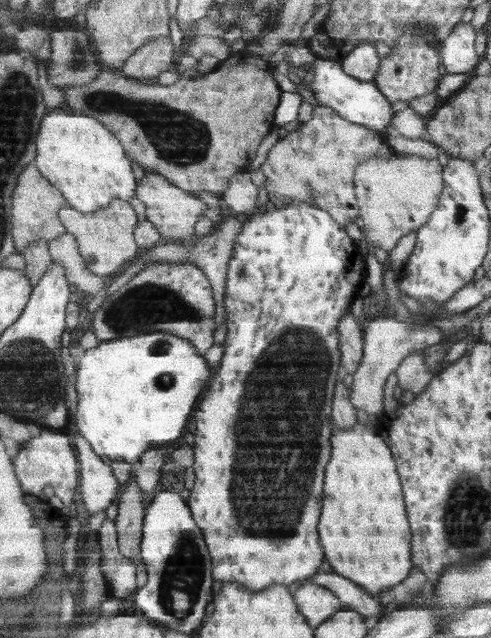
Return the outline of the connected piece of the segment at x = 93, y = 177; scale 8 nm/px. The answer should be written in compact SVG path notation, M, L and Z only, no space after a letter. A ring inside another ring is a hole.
M51 110L44 117L36 144L40 146L36 158L40 172L63 192L68 206L74 210L88 214L108 208L115 198L132 200L135 197L138 183L132 162L119 138L99 119Z

